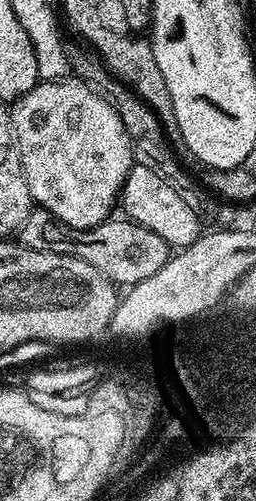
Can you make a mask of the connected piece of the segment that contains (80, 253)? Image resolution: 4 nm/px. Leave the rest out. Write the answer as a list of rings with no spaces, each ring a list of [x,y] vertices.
[[[38,206],[31,209],[29,218],[20,231],[20,240],[24,246],[34,251],[76,255],[104,272],[115,284],[131,286],[158,272],[170,257],[170,247],[162,237],[150,229],[127,218],[119,219],[109,218],[90,229],[74,229]]]

